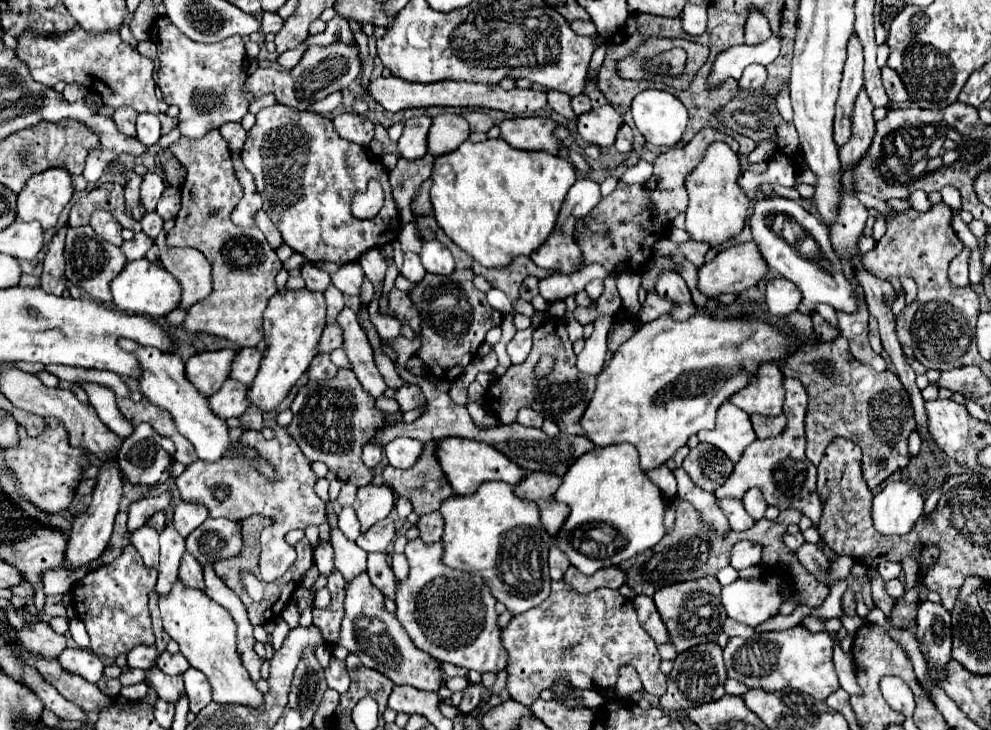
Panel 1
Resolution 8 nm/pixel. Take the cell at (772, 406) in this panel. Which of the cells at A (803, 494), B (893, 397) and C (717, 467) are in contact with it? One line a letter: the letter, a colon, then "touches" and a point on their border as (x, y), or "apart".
A: touches (784, 395)
B: touches (782, 372)
C: apart

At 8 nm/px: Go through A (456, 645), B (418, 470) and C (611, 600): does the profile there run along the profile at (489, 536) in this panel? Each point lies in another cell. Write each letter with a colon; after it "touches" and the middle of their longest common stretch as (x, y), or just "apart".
A: touches (466, 571)
B: touches (444, 500)
C: touches (537, 604)

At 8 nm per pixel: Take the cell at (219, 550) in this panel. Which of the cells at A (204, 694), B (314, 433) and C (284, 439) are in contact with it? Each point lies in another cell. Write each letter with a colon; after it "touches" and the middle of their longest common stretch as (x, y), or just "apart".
A: apart
B: apart
C: touches (224, 518)

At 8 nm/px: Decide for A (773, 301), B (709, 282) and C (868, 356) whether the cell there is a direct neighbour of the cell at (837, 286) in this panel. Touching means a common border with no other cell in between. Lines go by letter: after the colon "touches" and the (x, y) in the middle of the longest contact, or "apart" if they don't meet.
A: touches (795, 287)
B: touches (761, 254)
C: touches (853, 312)

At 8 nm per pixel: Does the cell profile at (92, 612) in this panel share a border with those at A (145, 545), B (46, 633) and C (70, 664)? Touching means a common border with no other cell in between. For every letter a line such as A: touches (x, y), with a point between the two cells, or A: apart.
A: touches (142, 557)
B: apart
C: touches (94, 652)

